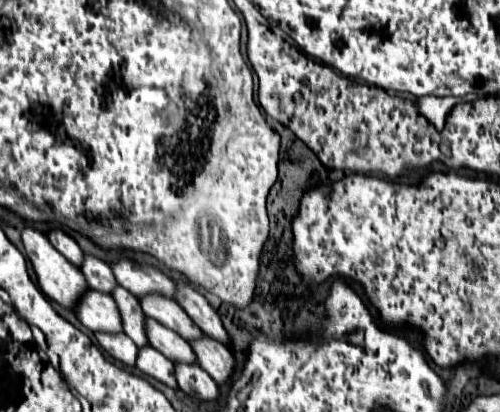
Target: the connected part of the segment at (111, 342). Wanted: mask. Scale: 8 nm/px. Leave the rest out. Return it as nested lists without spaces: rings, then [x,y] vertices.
[[[96,333],[96,339],[98,339],[100,347],[114,359],[118,359],[126,365],[136,363],[138,347],[132,343],[132,339],[128,339],[128,335],[124,335],[124,333]]]

